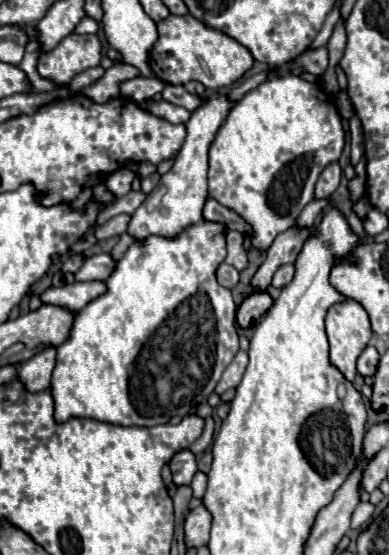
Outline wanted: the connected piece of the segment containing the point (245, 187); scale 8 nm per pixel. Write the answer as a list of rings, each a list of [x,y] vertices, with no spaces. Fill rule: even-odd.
[[[288,75],[260,83],[228,111],[208,151],[208,195],[220,205],[236,211],[250,225],[248,237],[254,249],[268,251],[274,237],[296,223],[300,211],[314,199],[314,183],[320,171],[340,157],[345,145],[345,131],[340,115],[334,109],[334,99],[320,83],[308,83],[306,79]]]

